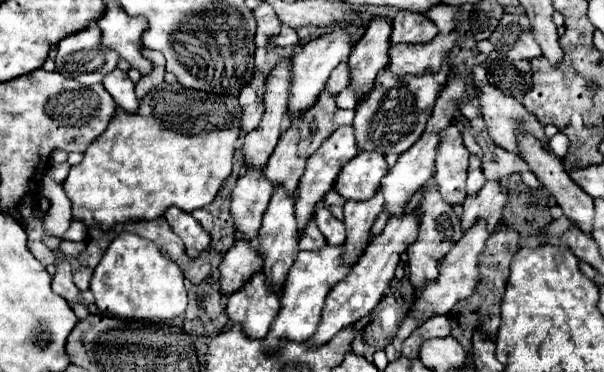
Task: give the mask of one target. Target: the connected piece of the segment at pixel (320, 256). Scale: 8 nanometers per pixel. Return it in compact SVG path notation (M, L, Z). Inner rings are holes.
M346 244L344 246L324 246L316 252L298 252L298 258L296 258L294 266L290 268L290 274L284 282L280 312L278 312L276 320L272 322L268 336L264 338L264 348L268 352L276 350L278 340L304 342L314 336L314 332L320 324L320 318L322 318L322 308L324 308L324 300L326 300L328 292L340 280L344 280L348 276L348 272L352 270L352 264L346 264L344 256L346 256Z

